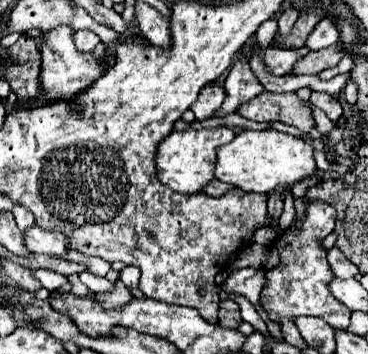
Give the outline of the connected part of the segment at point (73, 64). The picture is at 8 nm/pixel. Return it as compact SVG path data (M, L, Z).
M59 25L55 29L49 29L41 35L43 43L39 45L41 51L41 73L39 73L39 85L41 95L37 97L43 103L57 103L57 101L75 101L81 91L91 87L103 73L105 65L101 59L93 57L93 53L81 53L75 47L73 41L73 29L67 25Z

